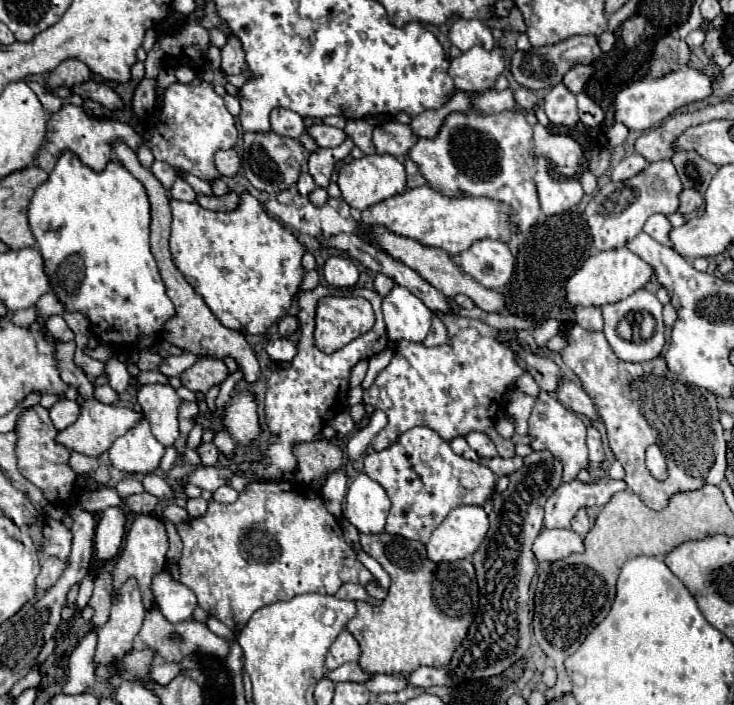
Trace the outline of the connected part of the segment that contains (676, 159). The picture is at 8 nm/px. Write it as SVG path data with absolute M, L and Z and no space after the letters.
M678 151L672 157L672 163L680 175L682 185L700 193L706 193L712 177L718 173L718 165L702 159L696 151Z

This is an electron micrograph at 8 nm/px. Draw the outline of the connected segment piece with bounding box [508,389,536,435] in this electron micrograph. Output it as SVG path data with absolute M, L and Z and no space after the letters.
M514 389L512 391L512 399L508 403L508 413L514 415L514 421L516 421L516 433L518 435L526 435L528 433L528 415L534 407L534 399L524 395L522 391Z

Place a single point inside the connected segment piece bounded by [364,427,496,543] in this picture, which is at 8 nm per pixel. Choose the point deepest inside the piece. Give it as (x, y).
(425, 479)

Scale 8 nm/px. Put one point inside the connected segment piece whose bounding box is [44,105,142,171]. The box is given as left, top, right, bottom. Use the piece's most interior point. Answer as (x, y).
(70, 128)

